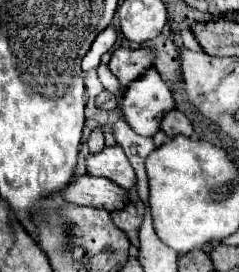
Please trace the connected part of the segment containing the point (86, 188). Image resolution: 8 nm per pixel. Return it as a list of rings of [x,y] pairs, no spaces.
[[[90,174],[74,178],[70,186],[62,190],[62,198],[78,206],[96,206],[108,212],[114,212],[114,208],[122,208],[122,204],[130,202],[128,190],[118,188],[112,180],[94,178]]]

